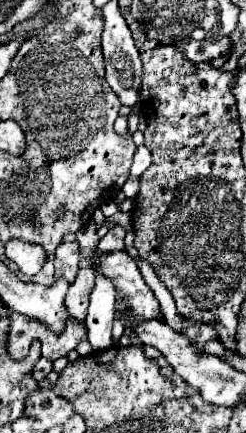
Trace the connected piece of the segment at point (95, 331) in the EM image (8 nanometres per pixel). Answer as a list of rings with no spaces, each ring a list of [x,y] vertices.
[[[96,271],[95,285],[90,295],[88,315],[86,315],[88,341],[94,351],[112,347],[114,303],[116,303],[116,293],[112,281],[100,271]]]

